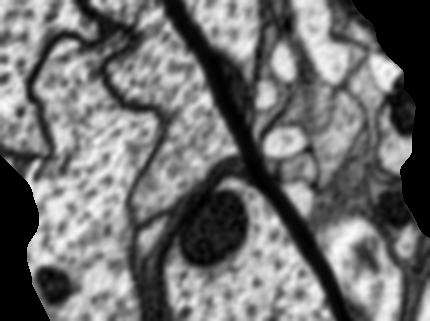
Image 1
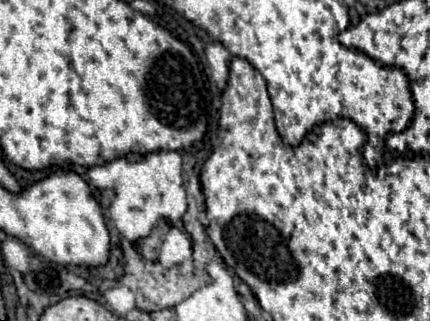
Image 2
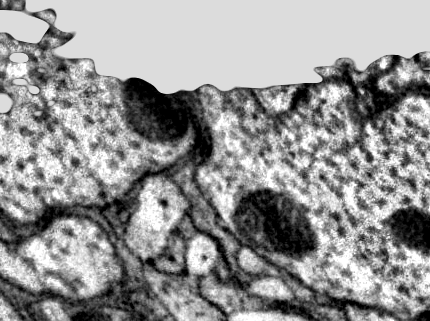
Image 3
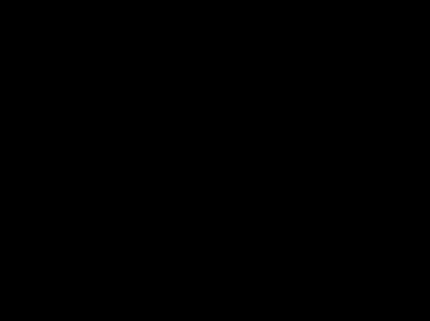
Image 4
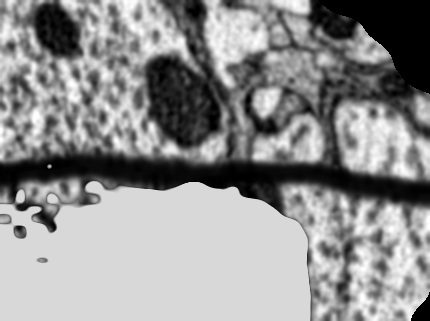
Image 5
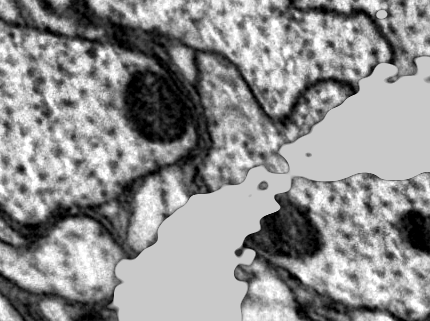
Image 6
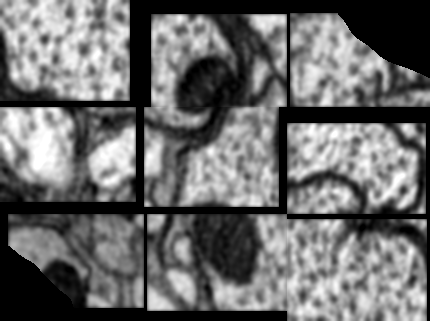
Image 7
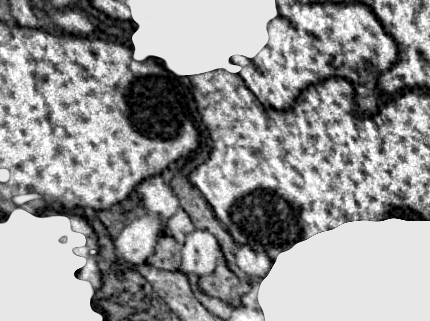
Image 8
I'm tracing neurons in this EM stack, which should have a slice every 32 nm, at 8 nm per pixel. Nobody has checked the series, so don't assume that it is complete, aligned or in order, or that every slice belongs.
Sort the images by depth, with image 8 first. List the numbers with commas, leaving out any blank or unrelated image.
8, 1, 3, 7, 6, 5, 2

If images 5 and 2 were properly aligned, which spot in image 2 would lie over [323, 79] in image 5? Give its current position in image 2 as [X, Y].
[120, 277]

